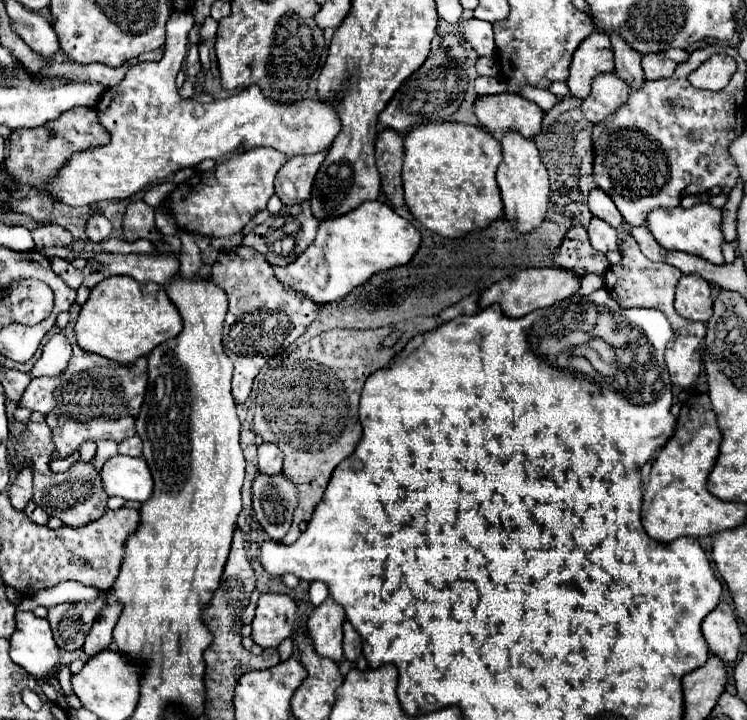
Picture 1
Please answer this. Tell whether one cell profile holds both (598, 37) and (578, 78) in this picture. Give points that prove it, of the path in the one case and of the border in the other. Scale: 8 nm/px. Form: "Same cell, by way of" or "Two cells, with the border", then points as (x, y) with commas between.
Same cell, by way of (589, 58)

